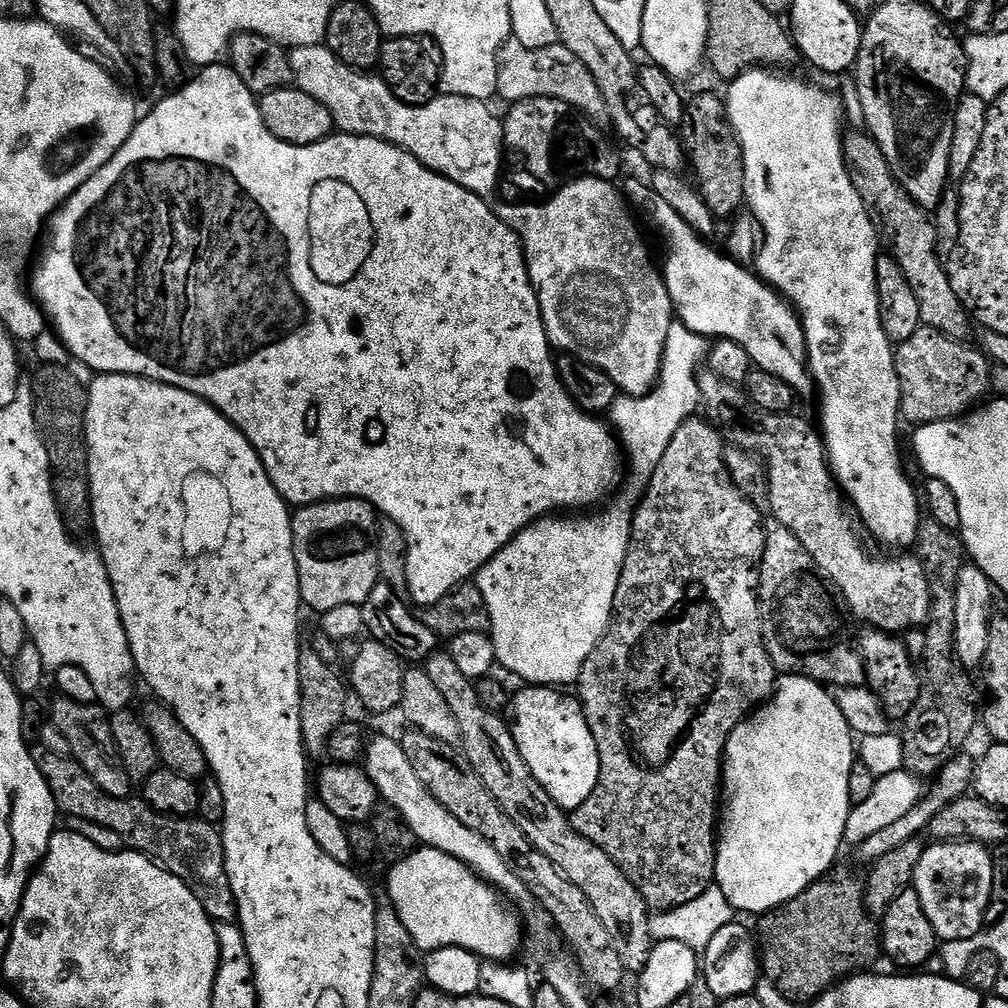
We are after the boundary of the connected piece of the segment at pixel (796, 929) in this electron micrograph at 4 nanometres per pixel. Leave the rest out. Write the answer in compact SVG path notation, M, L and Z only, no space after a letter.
M836 872L816 880L790 902L763 913L758 932L758 955L763 979L769 980L793 1005L811 1005L837 983L853 974L864 974L882 960L882 928L864 905L864 880L852 872Z

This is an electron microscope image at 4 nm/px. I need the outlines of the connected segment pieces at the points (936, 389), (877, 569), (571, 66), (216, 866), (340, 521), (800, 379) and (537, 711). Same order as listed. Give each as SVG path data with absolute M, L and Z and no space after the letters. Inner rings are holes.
M923 326L914 334L910 334L910 338L899 341L894 355L900 383L900 414L905 421L909 420L912 426L919 426L955 420L965 415L973 406L979 405L985 399L984 395L989 395L990 361L979 347L971 348L970 345L971 343L955 340L938 330Z
M701 371L696 381L702 401L702 412L708 423L729 445L755 452L764 461L768 469L768 508L770 513L772 512L771 519L786 526L786 530L790 530L790 534L794 534L794 538L798 538L798 542L806 546L806 554L810 554L810 558L818 562L818 570L822 570L822 574L829 576L836 585L847 611L853 617L856 615L864 626L877 632L903 634L911 628L923 628L928 622L932 599L926 586L926 570L922 570L922 562L914 554L896 554L893 555L896 556L893 560L879 560L876 556L868 556L863 542L860 541L861 533L846 507L842 489L832 475L828 449L824 446L824 437L818 431L817 425L813 421L812 425L810 421L796 416L797 414L764 413L758 405L749 400L747 391L741 385L726 382L726 378L718 378L718 374L713 372Z
M511 38L500 47L496 54L498 66L498 82L496 91L499 99L515 102L529 100L532 96L545 96L560 100L569 109L577 108L596 120L604 120L608 115L606 102L602 98L602 90L598 90L598 82L586 66L582 66L582 58L570 54L563 44L546 46L542 50L530 50L530 46L522 46L522 42Z
M42 746L33 747L31 754L50 786L50 794L54 794L57 809L65 817L86 819L114 830L122 838L125 849L149 856L174 874L174 878L182 878L216 924L233 923L237 919L234 890L230 890L230 878L226 874L224 837L217 825L199 818L167 816L154 810L143 798L110 798L71 756L59 756Z
M321 500L319 504L306 504L295 509L292 518L294 562L298 566L300 598L305 609L313 608L316 614L323 614L338 606L362 606L366 598L370 598L370 590L374 590L374 586L381 583L376 545L377 531L378 513L365 500Z
M626 180L623 181L622 191L629 205L637 213L645 212L646 215L652 216L653 222L660 227L660 232L668 243L668 257L665 258L664 264L662 260L662 271L679 323L694 330L694 334L705 338L723 338L738 342L738 346L742 346L746 354L750 354L753 365L759 371L769 372L782 378L782 382L789 384L801 397L808 396L811 392L813 395L814 381L808 367L808 347L804 337L804 326L796 309L772 285L764 283L755 271L733 260L723 251L715 252L708 245L711 243L707 239L701 238L697 232L690 230L690 226L686 226L686 222L682 222L682 218L678 218L670 202L654 194L651 183L644 181L643 184L640 180Z
M524 686L520 693L510 700L510 727L512 737L534 778L544 787L546 794L558 802L558 806L571 810L582 806L590 794L594 794L594 786L598 786L600 763L598 762L598 746L594 742L594 734L590 734L590 726L580 709L580 701L575 695L563 696L563 691L552 686Z

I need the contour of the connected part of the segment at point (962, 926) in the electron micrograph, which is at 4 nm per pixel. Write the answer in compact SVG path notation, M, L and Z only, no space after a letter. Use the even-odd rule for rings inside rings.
M936 842L925 847L922 862L918 862L914 887L918 898L922 898L922 910L930 918L937 937L944 940L972 940L981 935L985 927L984 912L990 902L990 886L994 882L992 854L985 845L971 842Z

